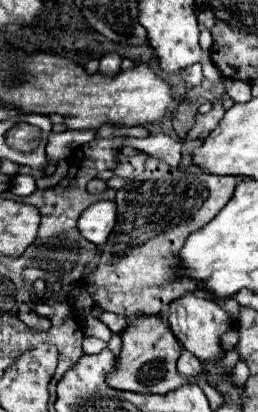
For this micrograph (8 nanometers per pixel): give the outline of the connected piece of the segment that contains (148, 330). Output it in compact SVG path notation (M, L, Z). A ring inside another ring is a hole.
M158 316L134 318L134 322L122 334L122 352L116 358L116 366L106 374L106 384L116 390L140 392L140 394L166 394L182 384L190 384L190 376L180 376L176 360L182 352L180 342L172 338L170 326Z

